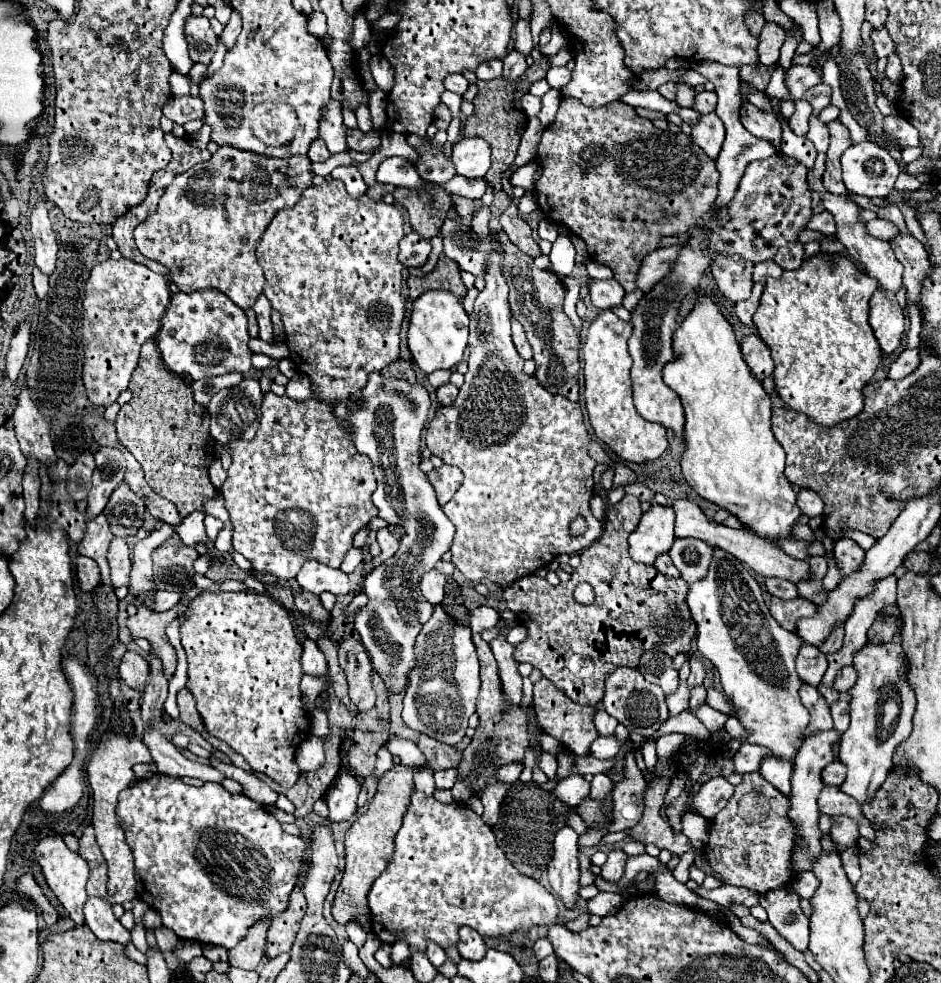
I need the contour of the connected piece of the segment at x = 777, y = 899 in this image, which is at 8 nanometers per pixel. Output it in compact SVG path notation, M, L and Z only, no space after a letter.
M769 891L769 895L759 897L759 905L767 911L771 925L781 933L781 937L799 951L807 949L809 919L803 915L795 891Z

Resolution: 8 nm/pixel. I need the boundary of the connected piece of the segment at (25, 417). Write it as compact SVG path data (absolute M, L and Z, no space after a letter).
M29 387L21 389L17 409L13 413L13 423L23 455L33 455L37 461L51 465L55 461L55 451L49 437L51 427L41 415L37 403L31 399Z

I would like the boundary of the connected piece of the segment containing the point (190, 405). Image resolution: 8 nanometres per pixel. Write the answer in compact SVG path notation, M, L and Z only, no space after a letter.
M147 339L145 345L141 347L141 359L139 359L137 369L133 371L129 389L133 393L133 399L121 407L117 421L115 421L119 441L141 463L145 471L145 479L153 487L153 491L169 499L171 503L175 503L183 517L193 511L203 511L203 501L217 495L217 489L211 485L207 477L207 469L211 461L215 459L215 441L209 435L209 413L205 407L195 403L191 387L185 385L183 379L177 379L177 375L173 375L163 365L155 339Z

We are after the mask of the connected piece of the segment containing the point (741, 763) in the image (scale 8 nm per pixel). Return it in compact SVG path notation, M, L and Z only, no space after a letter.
M745 743L745 745L735 753L735 757L733 757L735 773L745 775L745 773L753 773L753 771L757 771L759 761L761 761L765 755L769 755L769 751L767 751L765 747Z

